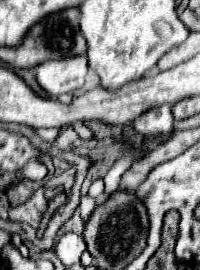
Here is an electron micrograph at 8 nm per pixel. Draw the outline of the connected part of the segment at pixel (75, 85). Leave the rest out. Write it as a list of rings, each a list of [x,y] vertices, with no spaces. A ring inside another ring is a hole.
[[[86,56],[46,60],[36,66],[36,80],[52,98],[56,98],[64,92],[80,90],[84,86],[86,72],[88,72]]]

